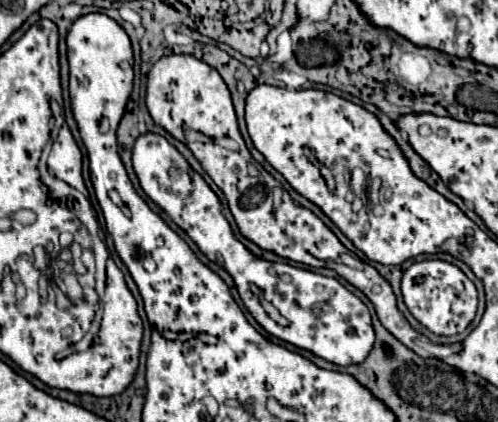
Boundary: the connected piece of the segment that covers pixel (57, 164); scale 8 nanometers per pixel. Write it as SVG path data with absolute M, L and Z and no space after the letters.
M61 127L57 139L53 141L49 155L49 171L88 196L82 177L81 151L67 127Z

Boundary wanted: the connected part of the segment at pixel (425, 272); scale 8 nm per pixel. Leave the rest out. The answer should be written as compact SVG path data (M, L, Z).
M439 259L415 261L401 279L401 293L411 315L435 335L463 333L473 321L478 307L475 283L453 263Z

